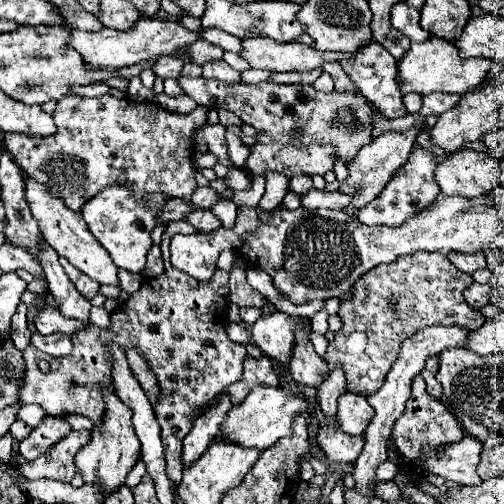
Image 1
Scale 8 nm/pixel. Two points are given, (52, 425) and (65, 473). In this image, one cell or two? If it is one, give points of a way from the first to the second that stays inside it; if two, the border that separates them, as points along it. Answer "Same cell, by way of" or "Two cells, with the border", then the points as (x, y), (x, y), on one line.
Two cells, with the border (26, 461), (36, 460), (39, 456), (46, 454), (55, 444), (58, 444), (61, 440), (63, 440), (65, 436), (68, 436), (72, 431)

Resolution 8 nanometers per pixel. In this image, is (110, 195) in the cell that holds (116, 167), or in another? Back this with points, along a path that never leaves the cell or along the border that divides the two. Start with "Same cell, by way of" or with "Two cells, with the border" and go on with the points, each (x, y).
Two cells, with the border (80, 213), (81, 208), (105, 186), (129, 185), (140, 195), (149, 192), (160, 192), (162, 195), (166, 195)

